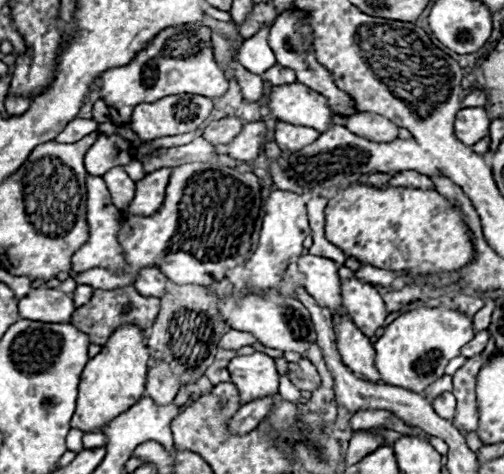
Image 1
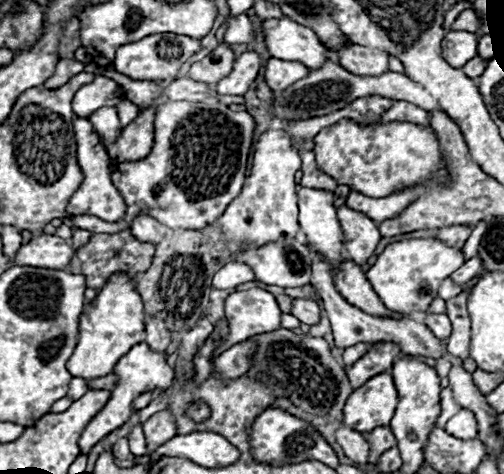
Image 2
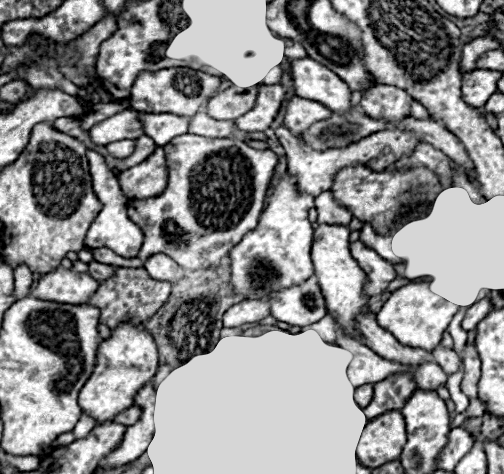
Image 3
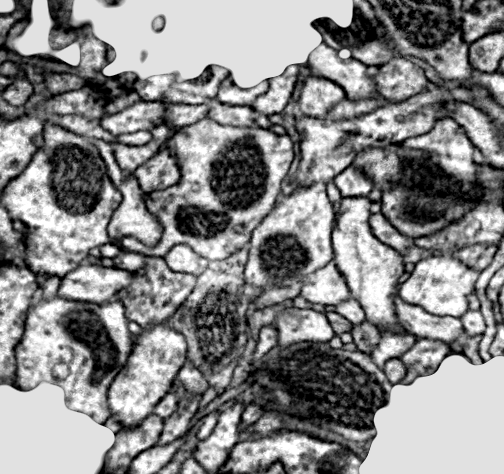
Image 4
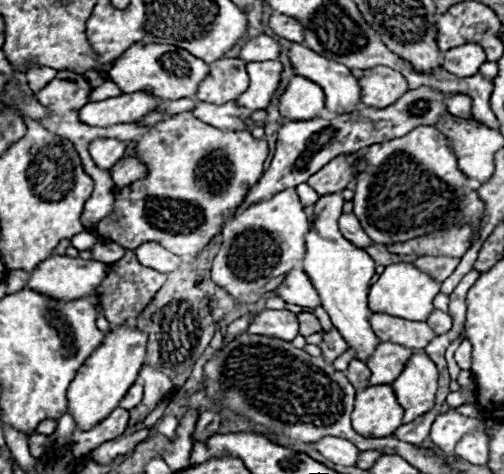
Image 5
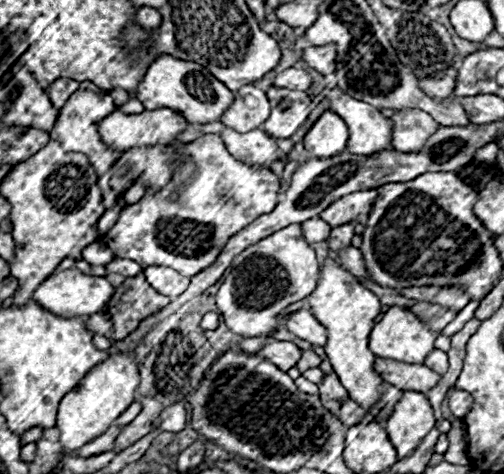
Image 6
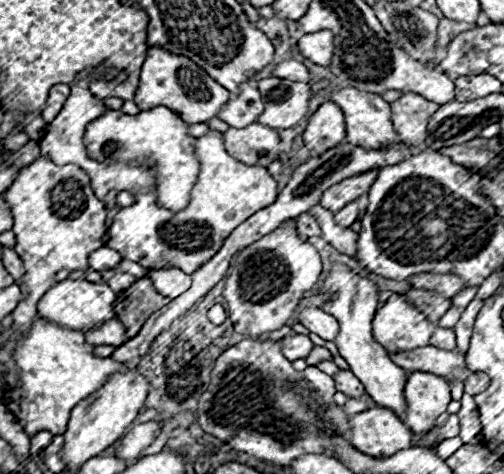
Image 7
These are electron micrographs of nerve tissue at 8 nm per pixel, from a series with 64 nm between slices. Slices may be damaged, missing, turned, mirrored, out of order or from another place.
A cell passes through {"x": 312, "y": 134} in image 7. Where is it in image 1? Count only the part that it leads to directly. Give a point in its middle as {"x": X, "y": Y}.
{"x": 291, "y": 138}

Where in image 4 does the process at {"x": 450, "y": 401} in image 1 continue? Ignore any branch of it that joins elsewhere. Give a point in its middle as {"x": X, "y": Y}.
{"x": 474, "y": 322}

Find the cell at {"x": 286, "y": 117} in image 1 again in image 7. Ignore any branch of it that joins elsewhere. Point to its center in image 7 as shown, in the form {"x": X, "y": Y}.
{"x": 368, "y": 117}

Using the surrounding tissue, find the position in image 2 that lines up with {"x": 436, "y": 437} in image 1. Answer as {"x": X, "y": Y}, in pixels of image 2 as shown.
{"x": 434, "y": 364}

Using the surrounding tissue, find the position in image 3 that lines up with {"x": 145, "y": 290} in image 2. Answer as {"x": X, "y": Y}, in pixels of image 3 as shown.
{"x": 156, "y": 324}

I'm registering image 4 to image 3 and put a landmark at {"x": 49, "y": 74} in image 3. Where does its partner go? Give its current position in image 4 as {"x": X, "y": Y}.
{"x": 57, "y": 70}

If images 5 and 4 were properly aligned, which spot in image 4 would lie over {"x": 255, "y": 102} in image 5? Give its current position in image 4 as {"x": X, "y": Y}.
{"x": 279, "y": 105}

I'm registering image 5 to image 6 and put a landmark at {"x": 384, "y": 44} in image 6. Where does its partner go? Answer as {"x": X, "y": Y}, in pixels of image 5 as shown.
{"x": 356, "y": 6}

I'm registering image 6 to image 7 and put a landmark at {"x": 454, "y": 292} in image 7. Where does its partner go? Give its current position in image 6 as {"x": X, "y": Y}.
{"x": 449, "y": 311}

